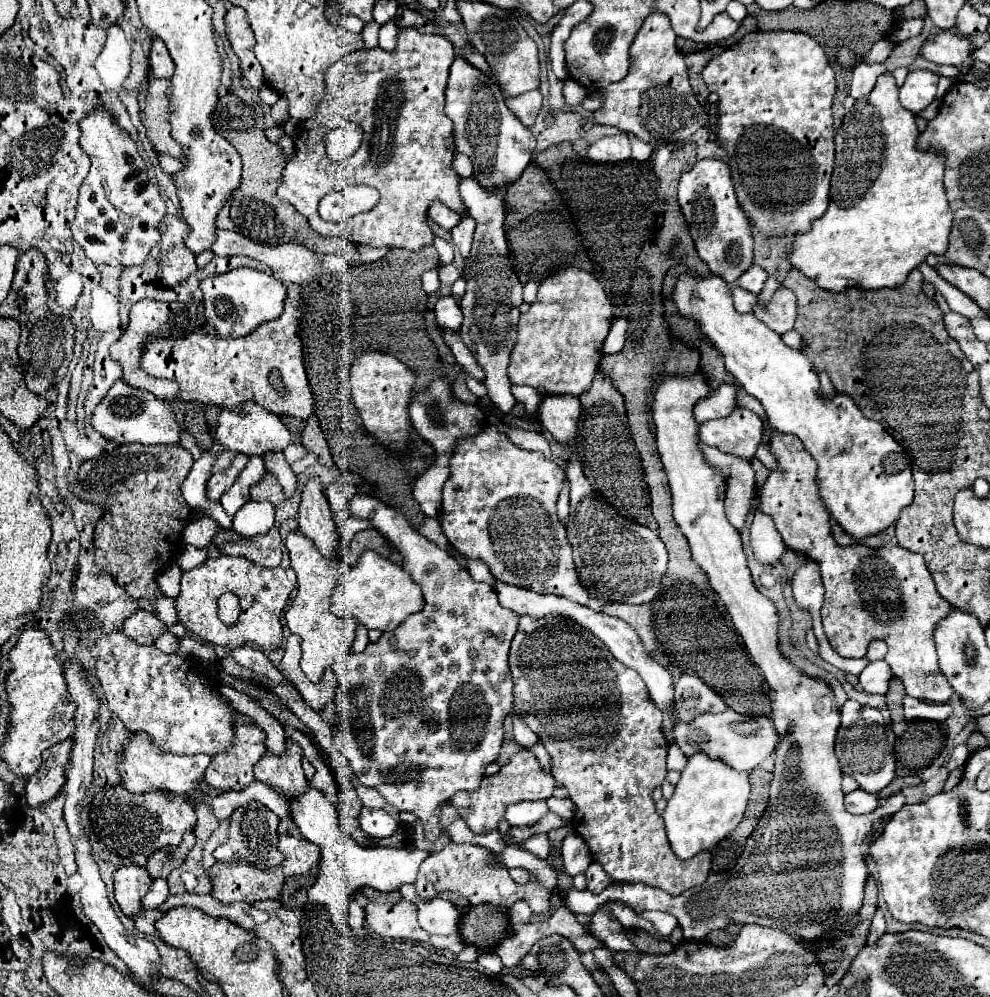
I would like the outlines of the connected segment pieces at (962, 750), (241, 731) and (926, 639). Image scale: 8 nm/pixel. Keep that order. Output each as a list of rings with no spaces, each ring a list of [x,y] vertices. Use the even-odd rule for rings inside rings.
[[[964,744],[956,746],[954,752],[952,752],[952,758],[950,758],[948,768],[958,768],[958,766],[962,766],[962,764],[966,762],[966,758],[968,758],[968,748],[966,748]]]
[[[236,726],[236,740],[234,744],[222,752],[222,754],[216,754],[210,762],[210,766],[206,768],[204,772],[204,780],[212,786],[212,788],[218,788],[218,790],[244,790],[250,786],[250,782],[254,782],[254,766],[256,762],[268,754],[268,748],[264,744],[264,734],[258,726]]]
[[[776,430],[772,432],[768,446],[770,452],[776,456],[776,468],[770,470],[770,476],[760,488],[758,508],[774,520],[788,548],[792,548],[798,554],[804,554],[806,558],[814,560],[820,566],[822,582],[826,588],[826,598],[822,606],[822,624],[830,646],[844,658],[860,658],[866,654],[866,646],[872,638],[884,640],[888,644],[888,654],[884,660],[890,664],[892,674],[904,682],[908,696],[930,702],[948,702],[954,690],[952,686],[948,686],[948,680],[940,672],[932,630],[938,624],[938,620],[948,614],[950,604],[938,594],[924,558],[900,546],[882,546],[882,548],[868,548],[864,544],[838,546],[832,538],[828,510],[824,508],[818,496],[818,486],[814,480],[816,462],[812,460],[812,456],[806,452],[806,448],[798,438]]]

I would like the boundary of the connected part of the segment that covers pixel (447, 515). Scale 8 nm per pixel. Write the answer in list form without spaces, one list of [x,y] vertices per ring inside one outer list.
[[[486,424],[482,432],[476,436],[468,436],[458,440],[450,478],[444,484],[442,510],[438,514],[438,522],[450,540],[450,544],[468,560],[482,560],[490,572],[504,584],[514,584],[538,594],[554,594],[586,604],[592,610],[602,610],[608,600],[594,598],[580,584],[574,568],[572,546],[566,540],[566,526],[556,516],[556,500],[566,482],[564,470],[546,458],[540,452],[530,452],[518,448],[510,438]]]

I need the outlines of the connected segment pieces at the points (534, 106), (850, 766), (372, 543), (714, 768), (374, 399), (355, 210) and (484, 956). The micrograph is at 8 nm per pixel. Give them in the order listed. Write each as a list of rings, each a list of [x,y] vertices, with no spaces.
[[[534,90],[534,92],[522,94],[520,98],[506,98],[506,106],[514,112],[514,116],[526,128],[532,128],[538,118],[538,112],[542,108],[542,94],[540,94],[540,90]]]
[[[846,700],[840,714],[842,714],[842,724],[836,736],[836,758],[840,760],[842,772],[852,776],[860,784],[862,790],[876,794],[882,788],[886,788],[894,778],[896,736],[892,728],[884,722],[878,710],[870,706],[860,706],[856,700]]]
[[[368,528],[368,530],[362,530],[358,532],[352,542],[350,542],[350,548],[348,548],[348,554],[342,558],[348,566],[354,566],[360,558],[362,552],[366,550],[376,550],[378,554],[382,556],[390,556],[390,546],[388,546],[388,540],[374,528]]]
[[[692,754],[662,814],[668,842],[674,854],[682,860],[692,858],[694,854],[710,850],[714,844],[724,840],[740,824],[746,810],[748,794],[748,772],[732,770],[726,762],[708,758],[708,754]]]
[[[372,350],[360,354],[356,364],[352,364],[348,372],[348,390],[351,396],[352,388],[352,398],[360,412],[360,418],[368,428],[368,432],[372,432],[384,446],[404,450],[406,444],[410,442],[412,426],[408,420],[408,398],[414,380],[416,380],[414,372],[410,372],[392,354],[380,354]]]
[[[350,186],[340,192],[330,192],[322,198],[322,216],[346,220],[356,214],[368,212],[378,204],[378,190],[372,186]]]
[[[482,952],[482,954],[478,956],[478,962],[484,966],[486,972],[490,972],[490,974],[500,974],[502,962],[500,962],[500,958],[498,958],[494,952]]]

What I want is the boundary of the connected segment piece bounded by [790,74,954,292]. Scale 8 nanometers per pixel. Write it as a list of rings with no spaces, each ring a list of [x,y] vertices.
[[[892,74],[878,76],[878,82],[876,82],[874,90],[866,98],[858,98],[856,100],[856,104],[852,106],[852,110],[846,112],[846,116],[842,120],[842,126],[838,128],[838,132],[834,136],[834,144],[836,144],[836,166],[834,166],[832,184],[830,184],[830,206],[828,206],[828,210],[826,210],[826,214],[822,218],[818,218],[818,220],[812,222],[812,230],[810,232],[796,234],[794,250],[790,254],[790,262],[802,274],[806,274],[814,282],[818,282],[820,288],[834,290],[834,292],[836,290],[850,288],[850,286],[864,288],[864,290],[896,288],[896,286],[902,286],[906,282],[908,274],[914,268],[918,268],[926,260],[928,254],[946,254],[946,250],[948,250],[948,236],[950,236],[954,214],[952,214],[950,204],[946,200],[946,188],[944,188],[944,152],[934,150],[934,148],[930,148],[930,150],[918,150],[916,148],[916,140],[918,140],[918,126],[916,126],[914,114],[900,106],[900,102],[898,102],[898,86],[896,86]]]

